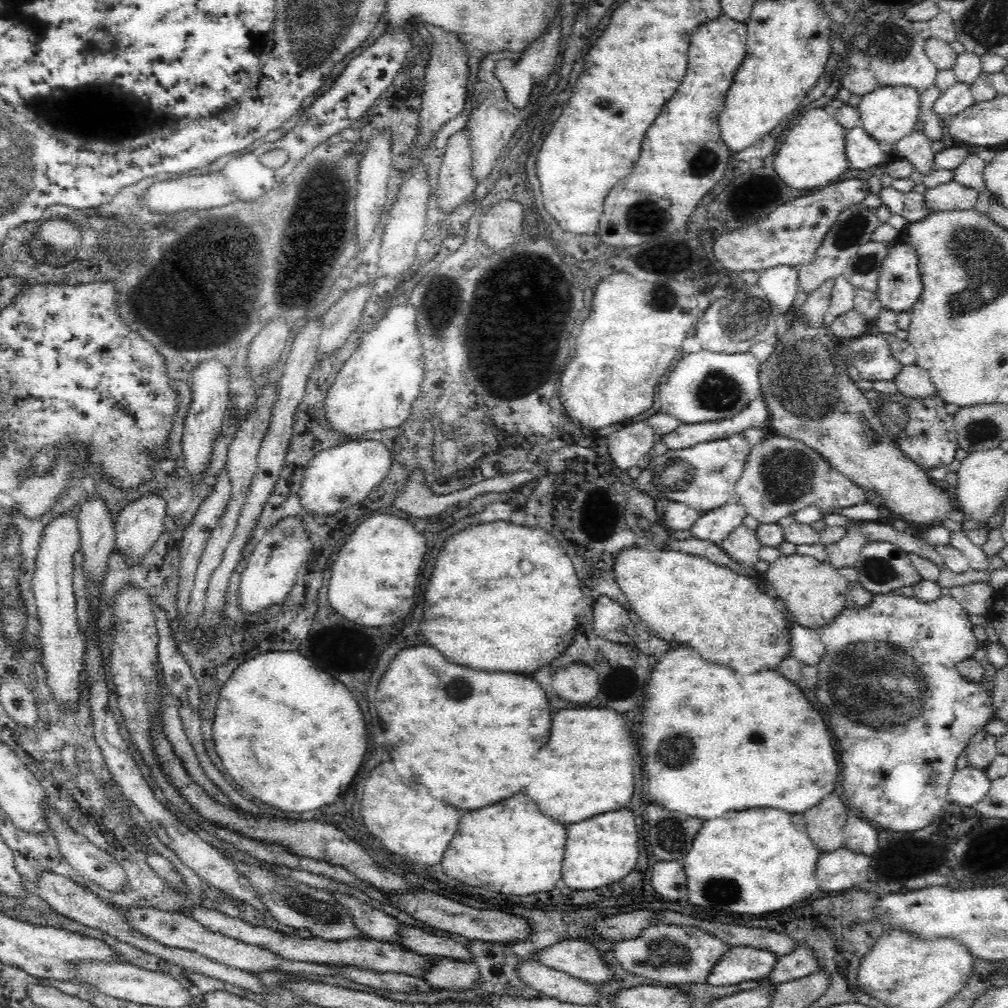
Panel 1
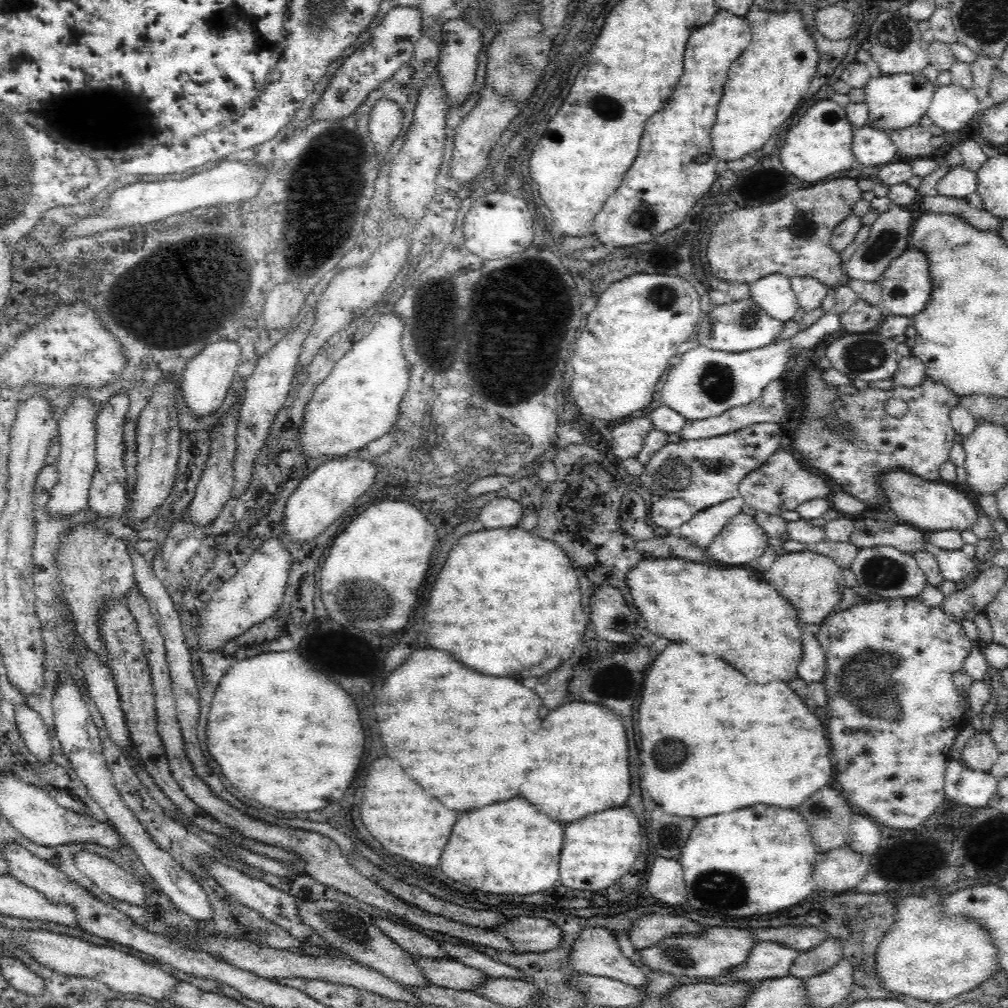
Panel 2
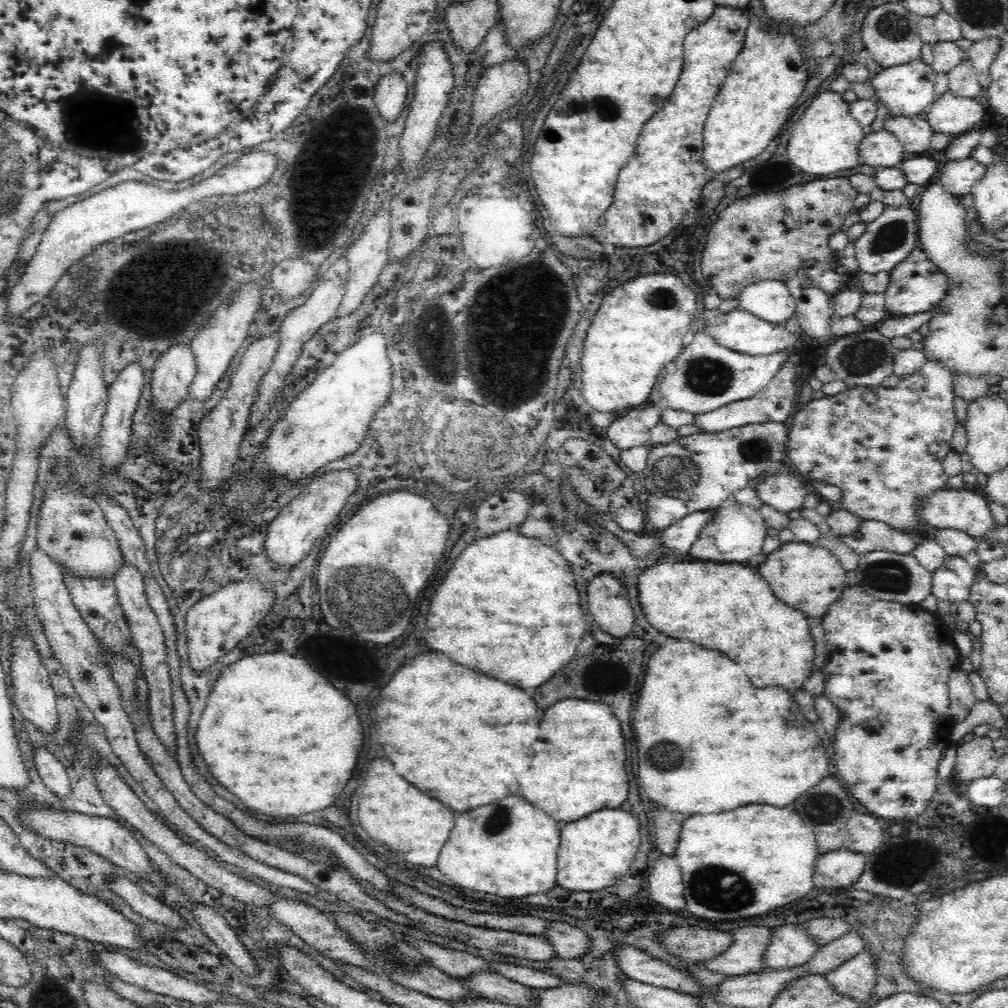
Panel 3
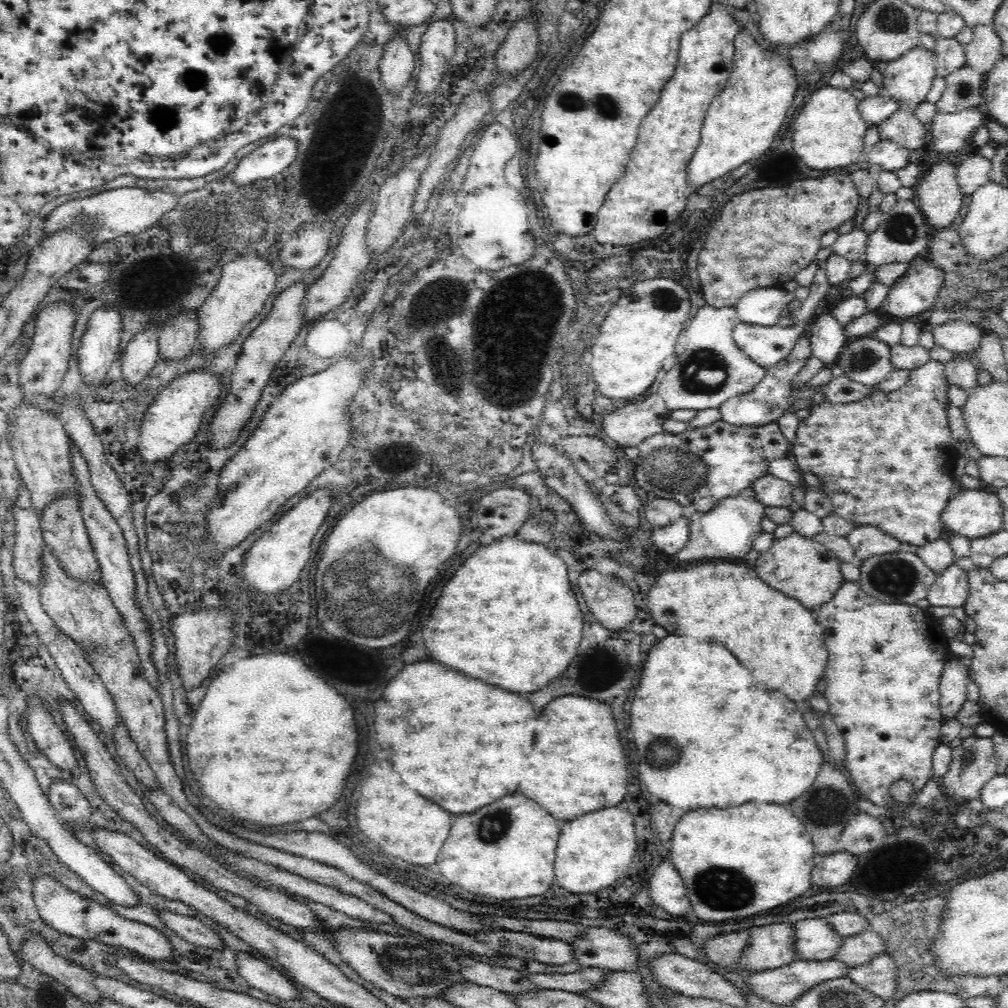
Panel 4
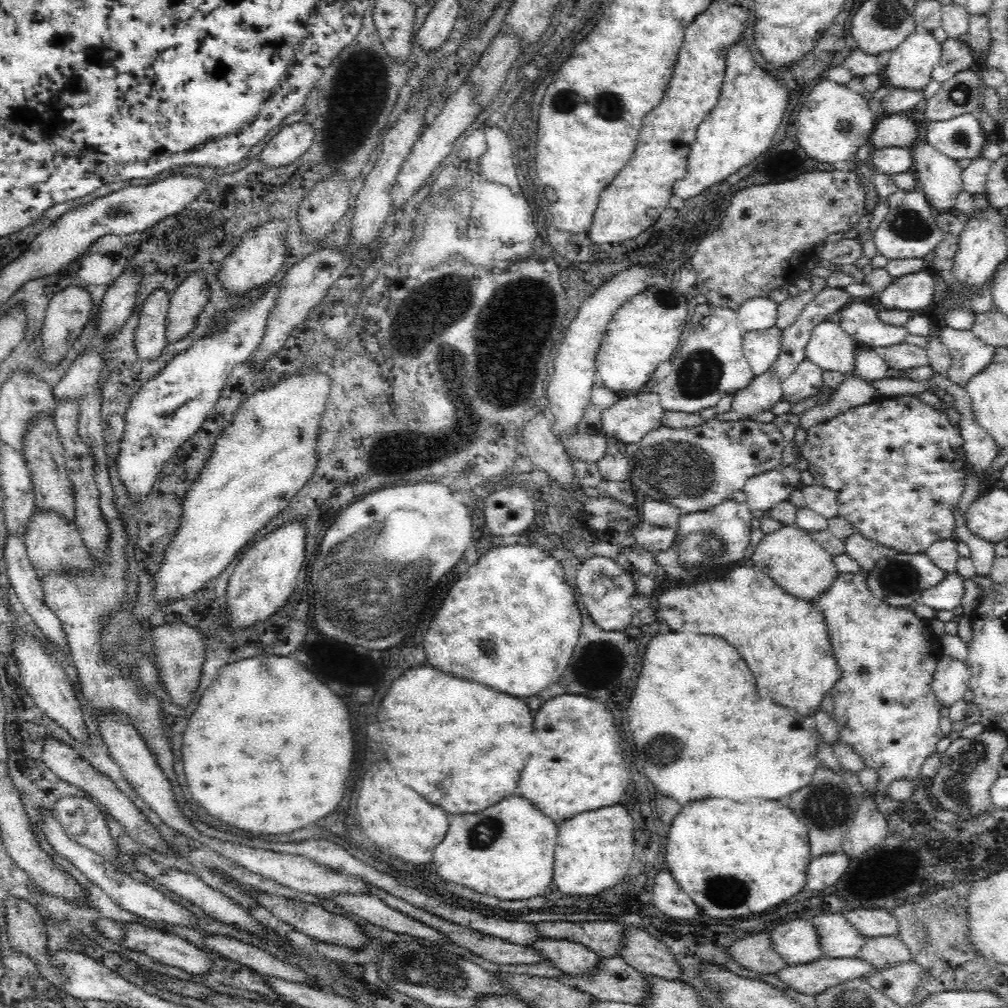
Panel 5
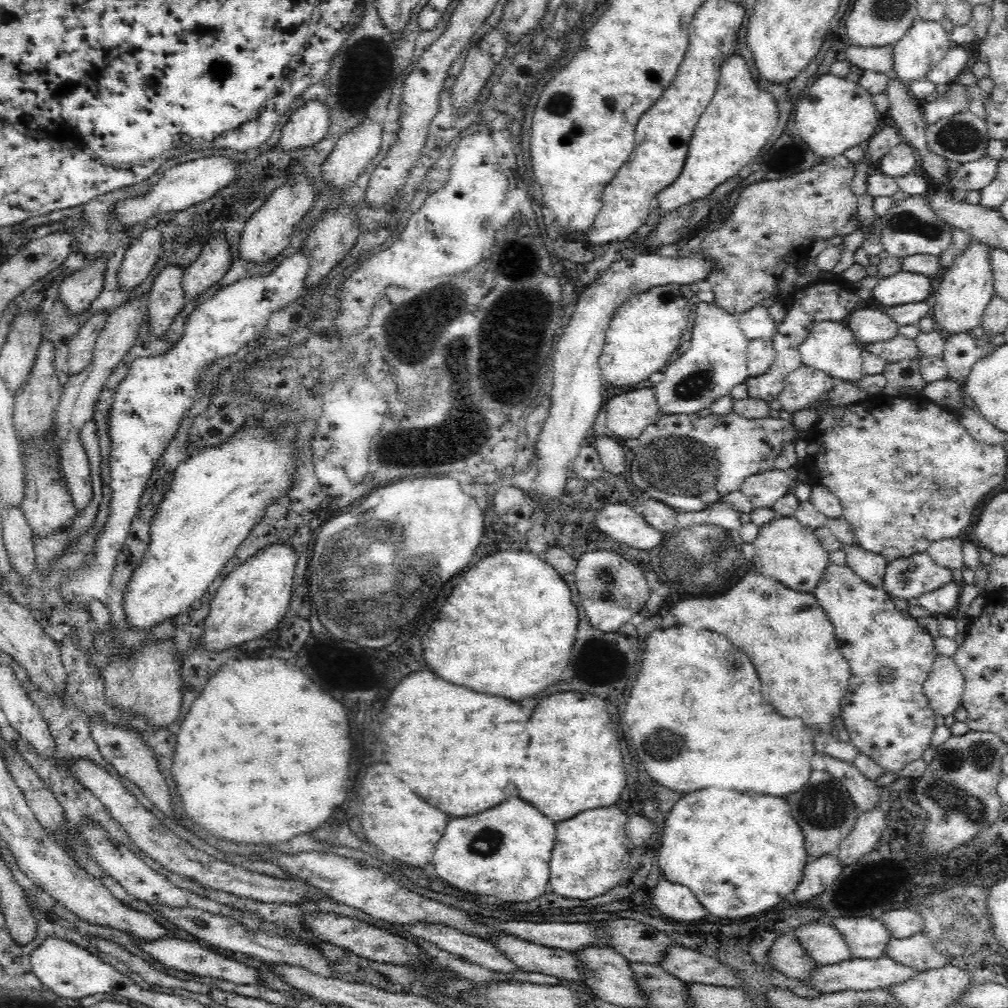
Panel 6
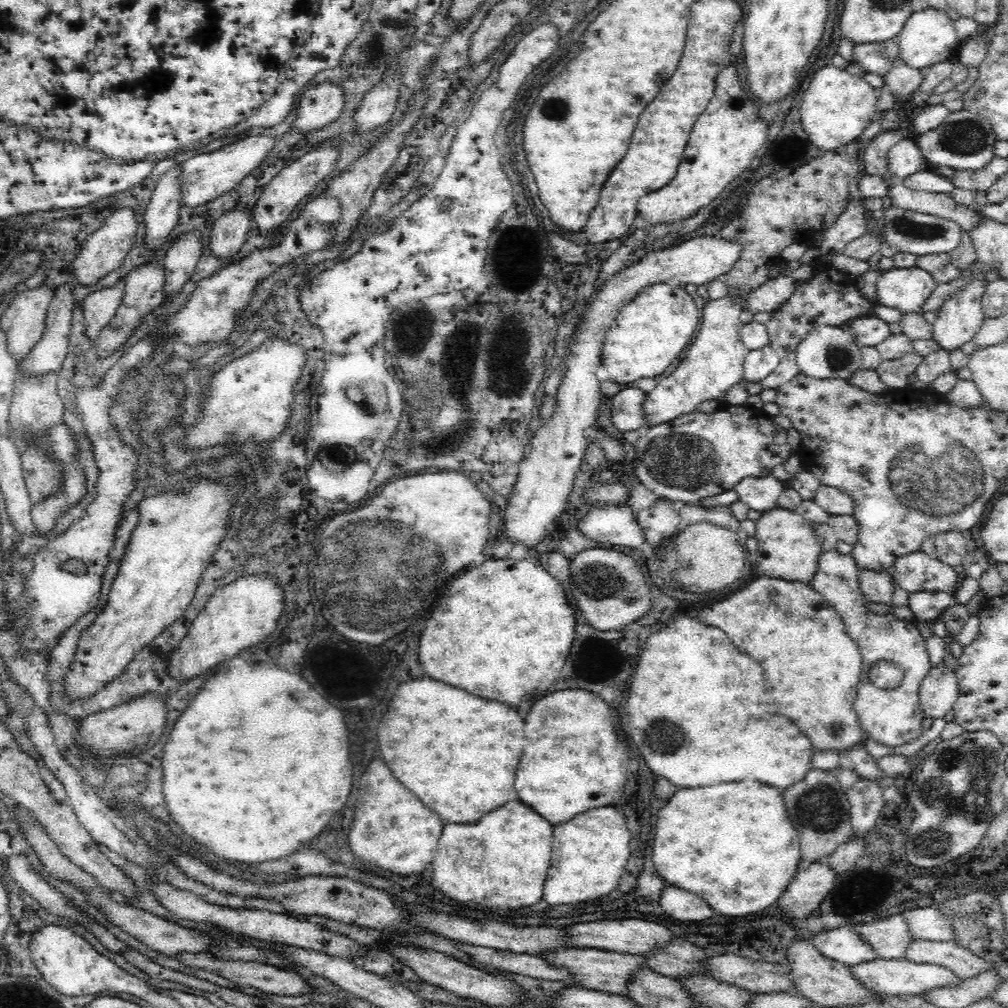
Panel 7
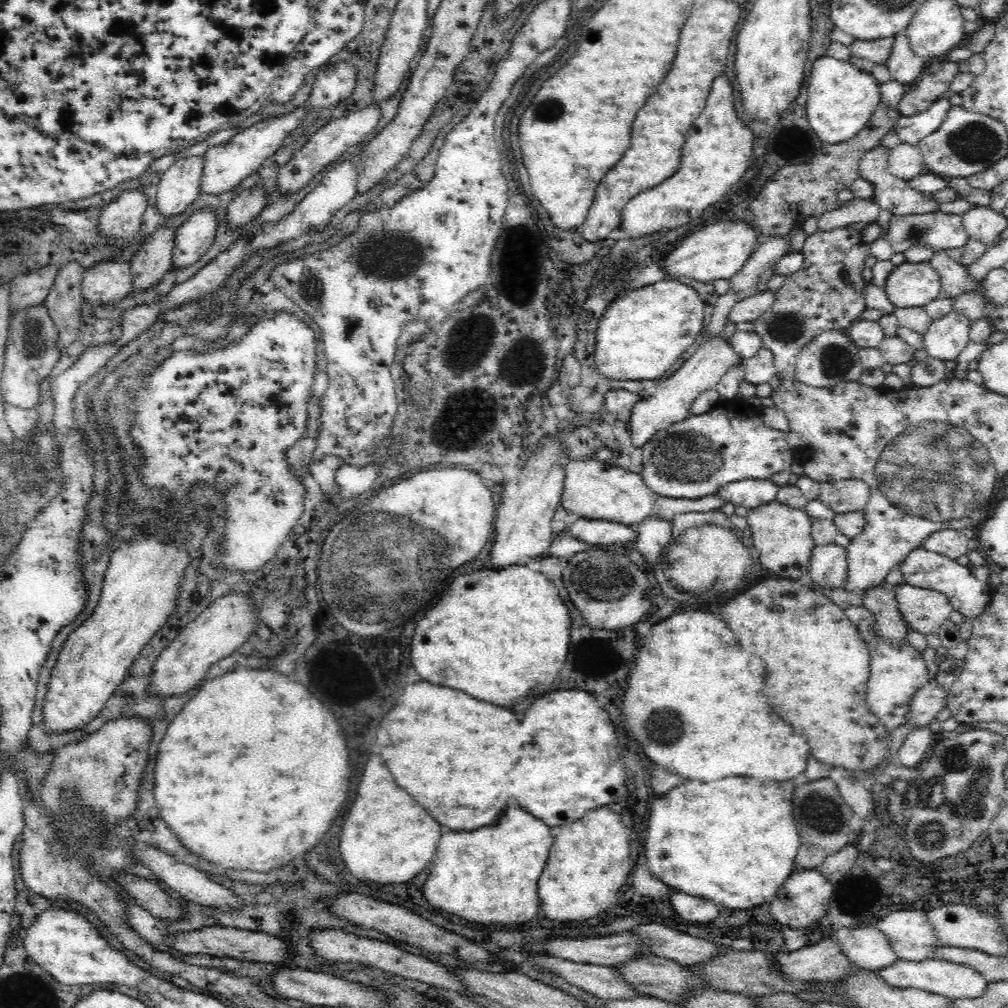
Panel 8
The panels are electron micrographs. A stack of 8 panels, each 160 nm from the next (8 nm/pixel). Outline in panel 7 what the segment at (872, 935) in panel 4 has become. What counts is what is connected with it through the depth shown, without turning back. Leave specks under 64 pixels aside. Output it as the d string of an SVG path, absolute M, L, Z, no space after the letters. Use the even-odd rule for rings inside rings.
M913 940L904 957L916 964L934 964L954 973L959 979L972 978L980 970L988 969L988 963L974 953L964 951L954 941Z

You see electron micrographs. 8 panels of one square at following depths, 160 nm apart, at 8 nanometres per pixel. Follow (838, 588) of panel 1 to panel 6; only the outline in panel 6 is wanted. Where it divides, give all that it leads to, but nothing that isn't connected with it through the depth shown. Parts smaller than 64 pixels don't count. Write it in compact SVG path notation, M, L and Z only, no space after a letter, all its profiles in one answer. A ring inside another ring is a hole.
M780 516L761 526L752 543L755 547L752 566L756 573L774 579L801 594L810 594L816 590L823 572L830 564L829 552L821 545L814 531L798 521L795 516Z

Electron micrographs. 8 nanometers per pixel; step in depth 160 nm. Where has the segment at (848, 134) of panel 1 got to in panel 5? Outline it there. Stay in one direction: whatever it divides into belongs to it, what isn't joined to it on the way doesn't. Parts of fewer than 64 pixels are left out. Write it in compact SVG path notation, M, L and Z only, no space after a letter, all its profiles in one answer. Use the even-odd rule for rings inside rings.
M899 147L874 149L867 162L879 173L890 175L913 171L914 166L912 151Z

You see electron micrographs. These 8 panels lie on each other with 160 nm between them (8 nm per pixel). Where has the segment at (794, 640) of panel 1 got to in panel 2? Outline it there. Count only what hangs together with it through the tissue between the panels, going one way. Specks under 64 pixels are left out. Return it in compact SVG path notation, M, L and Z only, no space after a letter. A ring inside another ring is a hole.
M801 625L803 655L798 662L797 676L804 682L820 682L826 672L826 653L818 642L815 628Z

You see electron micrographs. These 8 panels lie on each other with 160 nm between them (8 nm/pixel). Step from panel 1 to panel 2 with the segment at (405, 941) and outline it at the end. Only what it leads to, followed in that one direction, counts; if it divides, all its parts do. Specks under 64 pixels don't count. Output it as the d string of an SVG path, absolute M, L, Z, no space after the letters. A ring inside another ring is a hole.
M436 940L436 943L446 951L446 956L455 961L460 961L466 966L476 968L487 976L504 978L524 978L520 971L499 962L492 960L488 955L478 952L472 948L463 945L454 945L450 941Z

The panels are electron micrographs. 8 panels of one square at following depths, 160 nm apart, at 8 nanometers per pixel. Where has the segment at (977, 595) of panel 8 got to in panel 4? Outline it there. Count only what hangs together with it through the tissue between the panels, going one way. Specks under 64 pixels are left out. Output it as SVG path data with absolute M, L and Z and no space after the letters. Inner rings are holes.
M894 551L874 554L865 558L860 569L861 590L870 597L888 604L915 605L916 602L927 599L927 591L933 586L937 573L931 571L916 553Z

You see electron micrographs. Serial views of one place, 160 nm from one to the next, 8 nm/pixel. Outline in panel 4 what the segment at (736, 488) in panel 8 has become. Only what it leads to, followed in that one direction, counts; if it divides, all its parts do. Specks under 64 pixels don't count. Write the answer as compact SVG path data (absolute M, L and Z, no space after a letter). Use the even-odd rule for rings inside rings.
M762 475L751 482L757 501L764 506L789 507L792 503L793 486L772 475Z

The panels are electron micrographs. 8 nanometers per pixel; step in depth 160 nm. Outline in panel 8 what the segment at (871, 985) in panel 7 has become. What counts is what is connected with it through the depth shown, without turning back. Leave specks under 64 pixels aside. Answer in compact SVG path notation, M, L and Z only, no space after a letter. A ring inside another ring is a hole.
M934 958L918 962L898 959L896 962L892 962L892 965L876 970L874 973L876 973L878 977L882 977L882 980L888 983L892 988L917 988L918 990L925 990L946 998L954 999L982 996L982 992L984 992L984 988L986 988L987 984L978 972L968 966Z

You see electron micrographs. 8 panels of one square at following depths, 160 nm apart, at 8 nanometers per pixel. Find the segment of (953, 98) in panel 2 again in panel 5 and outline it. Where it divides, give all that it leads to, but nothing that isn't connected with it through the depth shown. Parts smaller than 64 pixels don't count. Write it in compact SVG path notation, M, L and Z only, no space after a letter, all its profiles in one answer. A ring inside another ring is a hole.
M972 113L928 124L928 144L952 160L981 157L987 141L981 122Z

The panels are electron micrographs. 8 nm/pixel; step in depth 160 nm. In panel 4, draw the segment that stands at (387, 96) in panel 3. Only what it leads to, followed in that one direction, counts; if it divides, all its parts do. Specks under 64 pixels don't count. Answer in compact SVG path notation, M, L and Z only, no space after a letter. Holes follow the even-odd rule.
M394 31L392 38L385 44L380 64L381 84L389 90L390 94L398 94L407 85L414 70L414 55L406 45L404 36Z

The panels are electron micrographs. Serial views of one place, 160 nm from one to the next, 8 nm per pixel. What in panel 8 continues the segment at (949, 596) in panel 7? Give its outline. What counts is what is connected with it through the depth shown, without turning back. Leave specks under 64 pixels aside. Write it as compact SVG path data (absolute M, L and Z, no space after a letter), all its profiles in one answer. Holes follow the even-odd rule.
M909 584L894 588L894 593L900 614L911 630L934 634L944 620L951 618L953 606L944 594Z

